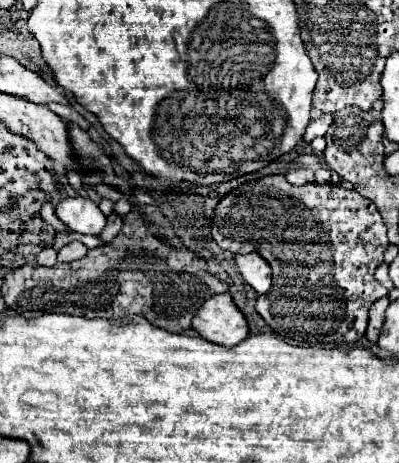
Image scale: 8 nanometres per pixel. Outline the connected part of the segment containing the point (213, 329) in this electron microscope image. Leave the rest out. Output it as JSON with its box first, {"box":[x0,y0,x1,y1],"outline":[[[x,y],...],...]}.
{"box":[193,292,249,346],"outline":[[[229,292],[205,300],[193,316],[193,328],[201,338],[209,338],[221,346],[237,346],[249,336],[247,318],[235,306]]]}

